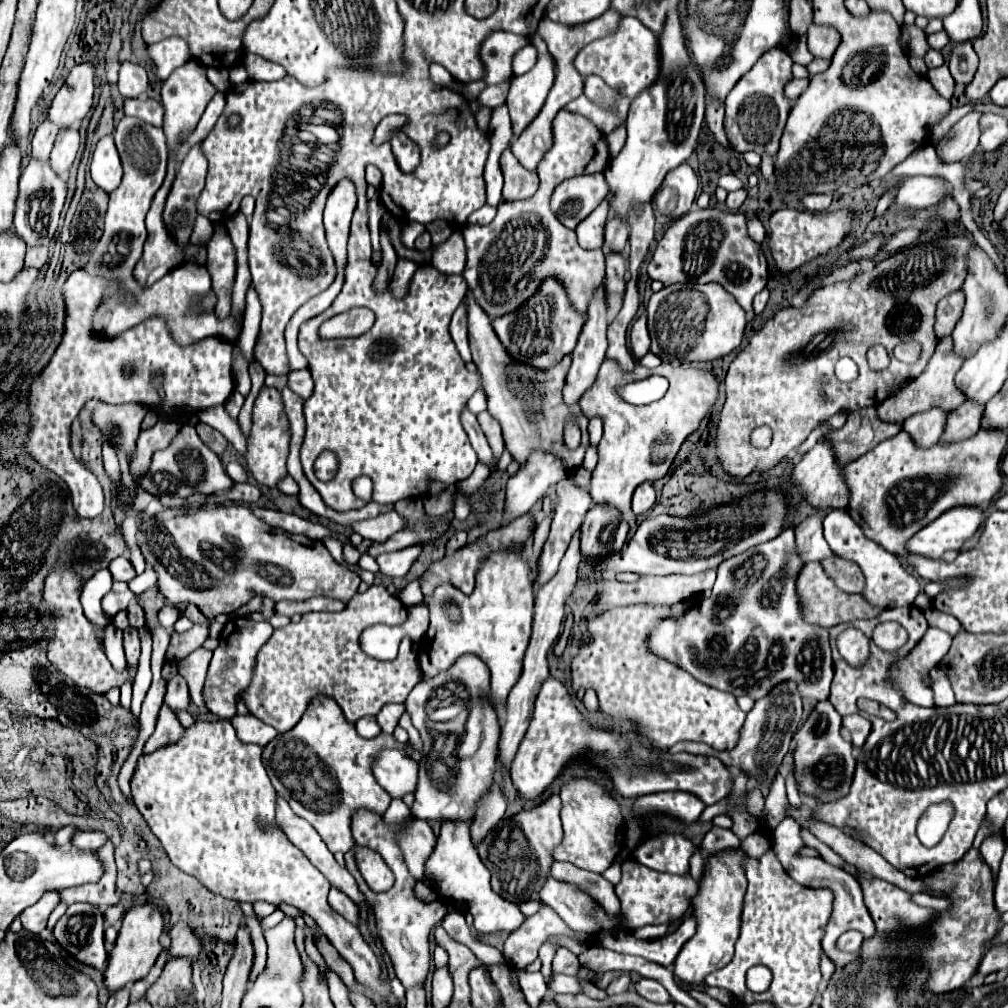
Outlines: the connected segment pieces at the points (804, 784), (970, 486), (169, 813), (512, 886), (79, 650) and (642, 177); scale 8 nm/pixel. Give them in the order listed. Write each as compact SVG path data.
M829 700L817 702L809 718L803 722L803 726L795 734L795 782L803 796L813 798L815 802L827 804L843 798L849 792L853 770L855 770L855 758L853 758L853 746L851 742L843 740L841 736L841 716L831 706Z
M979 430L975 438L969 438L967 442L959 442L953 446L931 446L931 448L917 448L905 432L897 434L895 438L889 438L857 458L855 462L847 464L843 470L843 480L849 488L849 506L847 514L861 526L863 534L879 544L881 548L887 548L887 552L903 556L907 540L919 532L923 526L939 518L943 512L955 506L977 506L987 508L993 500L993 496L1001 490L1003 478L999 472L999 460L1003 454L1003 448L1007 444L1007 430Z
M197 720L193 726L185 728L183 736L177 742L167 744L151 754L141 754L131 778L131 796L151 832L161 842L165 854L179 870L197 878L213 894L221 894L229 900L251 904L263 900L273 906L295 906L317 922L317 926L337 948L343 960L351 964L357 982L365 984L377 994L389 992L389 982L381 978L379 960L365 944L359 930L329 906L329 880L307 860L307 856L293 842L289 842L289 838L279 828L273 826L277 792L271 786L267 770L261 762L261 748L255 744L239 742L229 720Z
M551 794L545 802L533 806L531 810L517 812L511 818L503 818L479 844L479 858L491 872L493 890L509 900L523 902L539 892L543 878L547 878L549 866L553 862L551 850L561 842L561 798L559 794Z
M55 568L47 580L45 580L45 600L49 606L53 606L53 620L55 620L55 638L49 644L49 660L67 674L77 686L85 686L97 694L105 694L113 686L121 686L127 680L127 670L123 674L117 674L107 660L101 640L95 636L93 626L83 614L83 608L79 606L79 594L81 594L81 582L79 576L69 568Z
M679 2L667 14L663 32L659 34L659 76L639 92L629 106L627 142L617 158L605 170L605 180L615 192L611 212L629 218L629 210L637 204L649 202L661 186L665 174L683 164L695 150L701 124L705 118L705 80L701 70L693 64L685 44L685 30L681 26Z

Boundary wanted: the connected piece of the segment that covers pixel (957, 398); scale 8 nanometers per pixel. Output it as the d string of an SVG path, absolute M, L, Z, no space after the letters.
M951 338L939 340L935 354L931 356L923 374L919 378L915 378L895 398L887 398L885 402L881 402L877 406L877 418L881 418L883 422L905 422L911 414L919 414L919 412L925 412L931 408L941 408L945 412L953 412L957 406L963 404L963 394L959 394L959 390L955 390L955 382L953 382L961 364L963 364L963 360L953 352L953 340Z

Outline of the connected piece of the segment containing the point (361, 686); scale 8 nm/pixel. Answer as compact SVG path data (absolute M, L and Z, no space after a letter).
M371 586L367 592L355 594L343 612L303 614L297 624L277 628L261 648L253 682L241 698L253 716L275 726L279 732L291 730L301 720L309 700L317 694L335 698L349 722L375 716L385 704L403 702L421 680L421 670L409 638L399 646L399 654L393 662L367 656L359 646L359 638L369 626L399 626L405 620L407 608L397 596L391 596L385 586Z

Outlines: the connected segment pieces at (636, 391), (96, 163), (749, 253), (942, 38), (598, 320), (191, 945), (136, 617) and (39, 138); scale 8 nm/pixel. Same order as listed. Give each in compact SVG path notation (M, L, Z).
M649 376L639 382L629 382L625 388L619 388L617 394L627 404L649 404L667 392L667 380L663 376Z
M105 136L97 142L95 152L91 156L91 178L105 192L113 192L121 182L123 170L117 148L113 144L113 136Z
M719 208L693 210L679 218L679 222L671 222L647 266L651 280L661 280L665 286L677 282L717 282L747 314L751 314L755 294L759 294L767 284L767 260L761 246L749 238L745 222L747 218L743 214L723 212Z
M941 30L941 32L937 32L937 34L931 34L931 36L927 38L927 42L929 42L929 46L931 46L931 48L941 50L943 46L947 46L947 44L949 44L949 36L947 36L947 32L945 32L945 30Z
M599 284L595 288L595 294L593 298L589 300L589 306L587 306L587 318L585 318L585 324L583 324L583 330L579 334L579 342L575 346L575 350L571 352L571 368L567 372L567 380L565 380L565 386L563 386L563 402L567 406L573 406L581 400L581 396L595 384L597 380L597 372L599 372L599 366L601 362L605 360L605 352L607 352L607 300L605 300L605 288L603 284Z
M179 922L171 928L169 936L171 936L171 948L169 948L171 956L175 956L175 958L197 958L197 954L201 950L201 942L199 942L199 936L195 934L193 928Z
M133 600L127 607L129 625L134 628L140 628L145 624L144 612L140 605Z
M45 120L39 124L33 136L33 158L49 158L57 132L59 132L59 126L51 120Z

